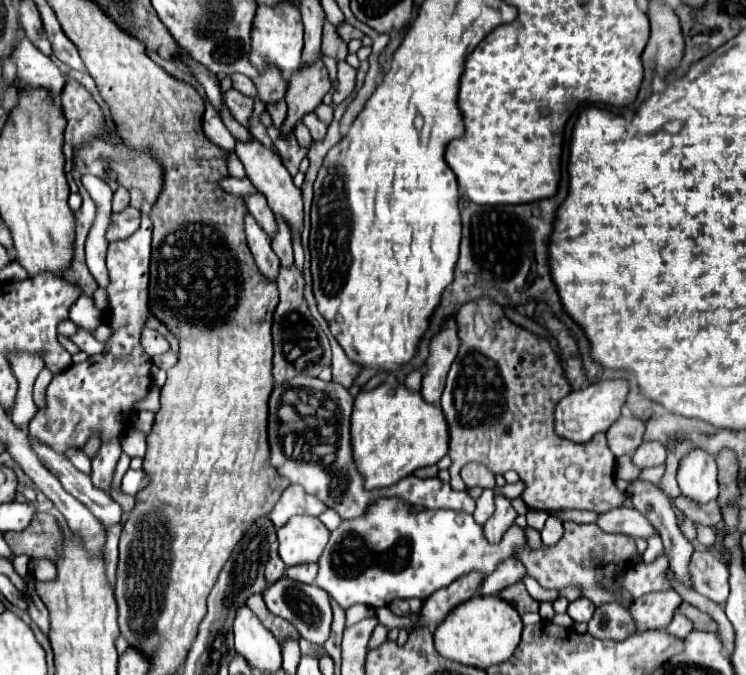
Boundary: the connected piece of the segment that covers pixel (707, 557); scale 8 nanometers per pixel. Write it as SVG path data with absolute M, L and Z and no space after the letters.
M708 550L694 552L690 560L690 582L692 588L718 602L724 604L728 598L728 566L720 556L712 556Z

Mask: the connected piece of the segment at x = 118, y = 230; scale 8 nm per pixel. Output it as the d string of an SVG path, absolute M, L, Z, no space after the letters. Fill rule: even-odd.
M124 208L122 212L110 214L110 226L106 230L106 240L116 242L132 236L140 226L140 210L136 208Z

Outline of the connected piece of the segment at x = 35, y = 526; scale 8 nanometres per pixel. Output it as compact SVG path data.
M40 512L34 522L22 532L4 532L12 554L26 554L28 558L48 558L58 562L58 544L62 542L62 528L52 514Z

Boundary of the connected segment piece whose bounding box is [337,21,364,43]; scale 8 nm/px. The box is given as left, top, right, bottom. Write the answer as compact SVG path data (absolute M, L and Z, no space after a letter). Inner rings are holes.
M344 21L340 26L337 27L339 36L346 42L350 42L353 39L361 39L364 34L352 25Z

